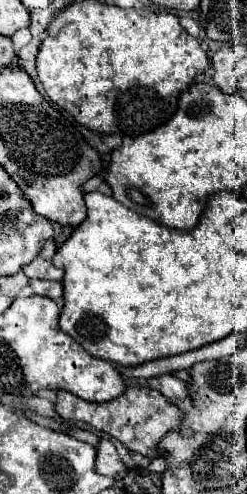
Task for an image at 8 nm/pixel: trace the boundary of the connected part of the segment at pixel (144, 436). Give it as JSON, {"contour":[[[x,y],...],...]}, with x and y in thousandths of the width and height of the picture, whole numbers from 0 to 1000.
{"contour":[[[599,781],[522,783],[486,806],[470,806],[453,814],[421,814],[421,818],[348,814],[348,810],[332,810],[283,794],[243,789],[235,814],[227,814],[227,834],[259,850],[340,854],[389,870],[445,879],[453,887],[486,891],[518,911],[575,919],[575,923],[599,923],[599,927],[640,927],[656,919],[640,907],[648,891],[680,874],[721,870],[737,850],[745,850],[745,834],[713,818],[680,814],[640,789],[615,789]]]}

